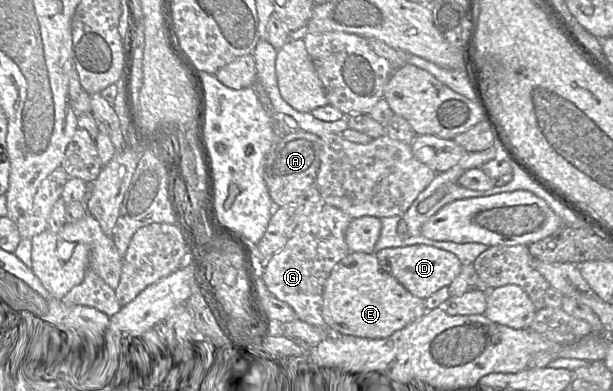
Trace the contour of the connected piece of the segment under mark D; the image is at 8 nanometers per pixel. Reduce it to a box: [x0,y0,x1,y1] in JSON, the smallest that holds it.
[375,244,461,300]

